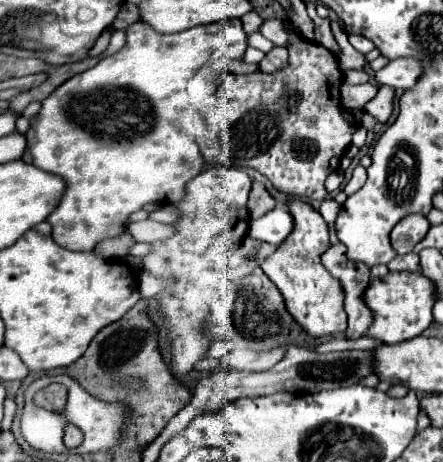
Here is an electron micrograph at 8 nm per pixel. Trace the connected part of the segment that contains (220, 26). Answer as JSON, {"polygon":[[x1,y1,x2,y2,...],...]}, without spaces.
{"polygon":[[228,19,228,21,220,21,220,23,210,23,210,25,204,25,204,27,192,27,188,31,180,31,180,33,172,33,172,35,160,35,154,29,150,29,146,23,136,21,134,25,130,25,126,29,126,45,118,53,114,53,112,57,102,59,96,67,74,75,72,79,62,83,56,91,52,91,50,97,44,99,42,109,38,111,38,115,34,115,30,119,30,129,26,133,28,147,26,147,24,155,22,155,22,161,28,163,28,165,38,167,42,171,48,171,52,175,58,175,66,183,60,205,54,209,52,215,48,215,48,223,52,225,52,239,58,245,62,245,66,249,72,249,72,251,92,251,94,245,100,243,102,239,116,237,118,233,122,233,124,231,124,221,128,219,128,215,142,209,146,203,154,203,154,201,162,203,164,199,166,199,166,203,176,203,176,201,182,199,188,179,196,177,205,164,204,157,200,153,200,145,198,145,198,141,194,137,194,130,198,127,200,121,210,117,210,113,180,113,180,109,182,107,192,107,192,105,208,105,208,101,210,101,212,109,216,109,218,107,216,93,218,93,224,77,240,75,230,71,228,67,230,60,242,60,244,51,246,51,246,33,242,31,240,19]]}

